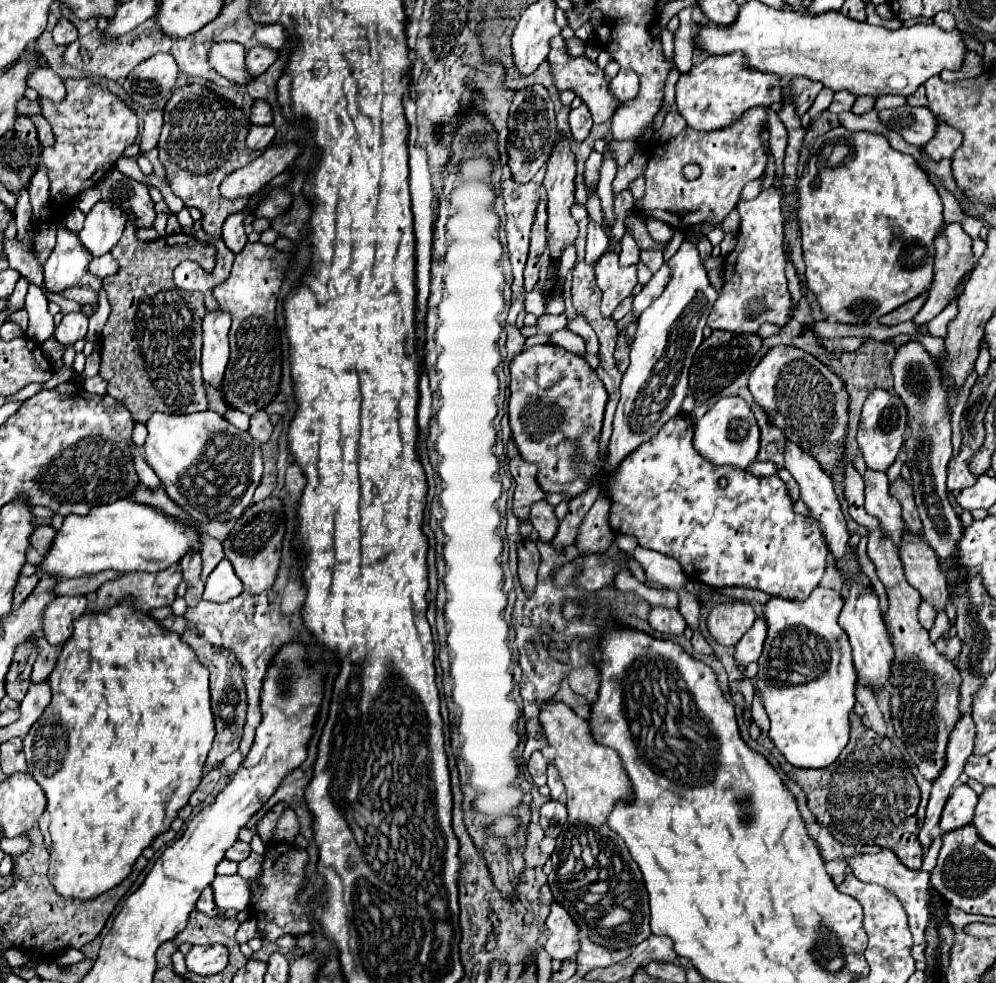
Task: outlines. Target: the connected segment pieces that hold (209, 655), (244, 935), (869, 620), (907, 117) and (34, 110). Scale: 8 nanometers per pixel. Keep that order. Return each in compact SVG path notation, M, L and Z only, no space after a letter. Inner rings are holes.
M187 624L187 630L181 634L181 640L191 644L191 648L197 652L199 660L207 664L211 670L211 710L215 716L215 740L207 758L207 766L223 762L231 752L239 748L239 740L243 736L243 726L245 726L245 716L247 716L247 692L245 692L245 670L241 662L235 658L235 654L227 648L215 648L211 646L203 634L197 630L195 624Z
M251 916L247 922L243 922L243 924L239 926L239 930L237 930L235 938L237 938L237 942L239 942L239 944L249 942L251 938L261 938L261 934L259 934L259 930L257 930L257 924L255 924L253 916Z
M861 576L859 580L845 580L843 584L849 588L849 592L843 598L845 604L839 616L839 624L851 640L853 662L859 678L865 680L873 690L879 690L881 686L887 684L891 674L891 662L893 662L893 648L889 642L889 634L887 634L881 610L879 610L879 598L867 576Z
M901 106L891 110L879 110L879 120L889 130L895 130L903 136L905 142L915 144L923 148L935 134L935 128L939 120L933 116L929 108L913 108L913 106Z
M21 98L21 100L19 100L19 104L17 104L17 114L25 114L25 116L39 114L39 102L37 102L37 100Z

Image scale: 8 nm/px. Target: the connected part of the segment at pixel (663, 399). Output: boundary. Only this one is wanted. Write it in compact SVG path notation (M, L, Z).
M683 242L681 248L677 250L677 254L669 260L669 268L671 268L671 280L665 288L665 292L639 316L637 332L633 338L633 344L629 346L631 364L627 368L627 372L623 374L621 400L619 400L619 406L617 406L617 412L613 418L613 434L611 434L611 442L609 442L609 454L607 454L607 462L611 468L615 468L637 446L641 446L643 442L649 442L651 436L655 436L667 420L671 420L675 414L681 412L683 398L687 396L689 366L691 366L693 354L697 352L699 344L703 342L705 320L711 312L711 306L717 300L717 290L713 290L713 286L707 280L707 272L701 264L695 244Z

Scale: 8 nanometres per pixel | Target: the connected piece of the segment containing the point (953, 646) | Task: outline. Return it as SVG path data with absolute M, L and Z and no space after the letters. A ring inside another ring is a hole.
M939 638L935 646L937 646L937 650L939 650L941 654L945 654L949 660L955 660L955 658L959 656L959 652L961 652L961 640L959 640L959 638L951 638L951 640Z

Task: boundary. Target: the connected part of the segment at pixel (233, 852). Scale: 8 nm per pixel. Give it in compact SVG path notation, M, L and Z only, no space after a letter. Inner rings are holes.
M239 840L239 842L235 842L235 844L233 844L233 846L227 850L225 858L233 860L233 862L241 862L241 860L245 860L249 854L251 854L251 846Z

